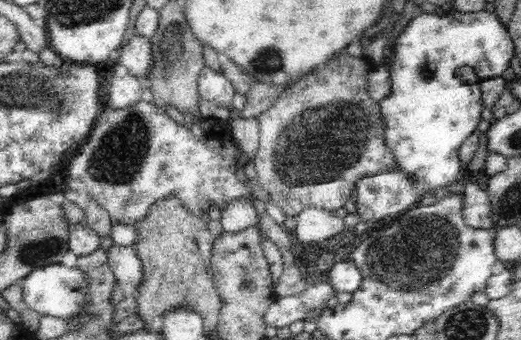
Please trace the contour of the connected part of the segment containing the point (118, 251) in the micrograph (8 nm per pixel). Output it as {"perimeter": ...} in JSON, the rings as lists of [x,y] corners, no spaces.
{"perimeter":[[[114,244],[108,249],[108,264],[116,275],[116,290],[126,294],[134,292],[142,278],[142,261],[134,247]]]}

